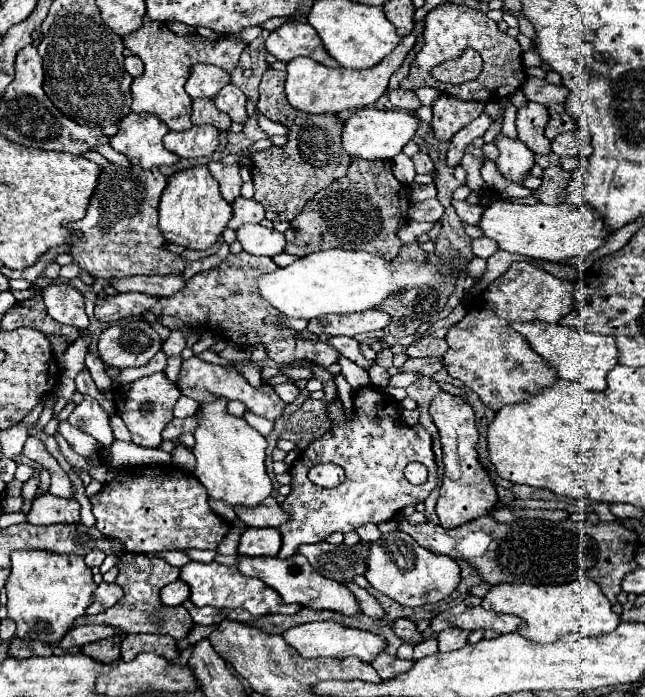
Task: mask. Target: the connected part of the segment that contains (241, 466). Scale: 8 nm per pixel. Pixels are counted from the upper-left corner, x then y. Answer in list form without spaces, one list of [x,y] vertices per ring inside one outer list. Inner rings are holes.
[[[226,400],[200,404],[200,424],[194,432],[194,456],[196,478],[208,492],[210,500],[228,502],[232,508],[254,508],[272,494],[272,480],[266,474],[266,438],[258,434],[244,418],[226,414]]]

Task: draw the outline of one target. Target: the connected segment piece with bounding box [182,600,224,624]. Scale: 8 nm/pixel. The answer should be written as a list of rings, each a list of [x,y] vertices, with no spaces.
[[[186,600],[182,606],[190,612],[190,616],[192,616],[192,620],[196,624],[220,624],[224,620],[224,614],[220,610],[216,610],[216,608],[212,608],[212,606],[198,608],[190,600]]]

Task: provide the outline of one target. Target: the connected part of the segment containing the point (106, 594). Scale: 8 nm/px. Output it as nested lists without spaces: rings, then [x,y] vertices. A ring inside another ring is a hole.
[[[102,582],[98,588],[96,588],[96,600],[88,606],[88,610],[86,610],[86,614],[100,614],[100,612],[104,612],[104,610],[108,610],[108,608],[112,608],[120,598],[122,598],[122,588],[118,586],[118,584],[106,584],[106,582]]]

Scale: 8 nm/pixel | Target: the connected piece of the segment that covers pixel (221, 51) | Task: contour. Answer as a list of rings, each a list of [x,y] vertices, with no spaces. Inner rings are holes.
[[[148,16],[144,18],[144,26],[128,36],[124,36],[124,46],[142,58],[144,62],[144,74],[134,78],[132,82],[132,112],[136,114],[154,114],[158,116],[172,132],[184,132],[190,124],[190,96],[184,90],[184,84],[190,76],[190,68],[194,64],[212,64],[220,66],[224,72],[232,74],[232,70],[238,64],[238,58],[242,50],[248,46],[246,42],[218,34],[214,32],[210,38],[188,34],[188,36],[176,36],[170,32],[164,24],[156,24]]]

